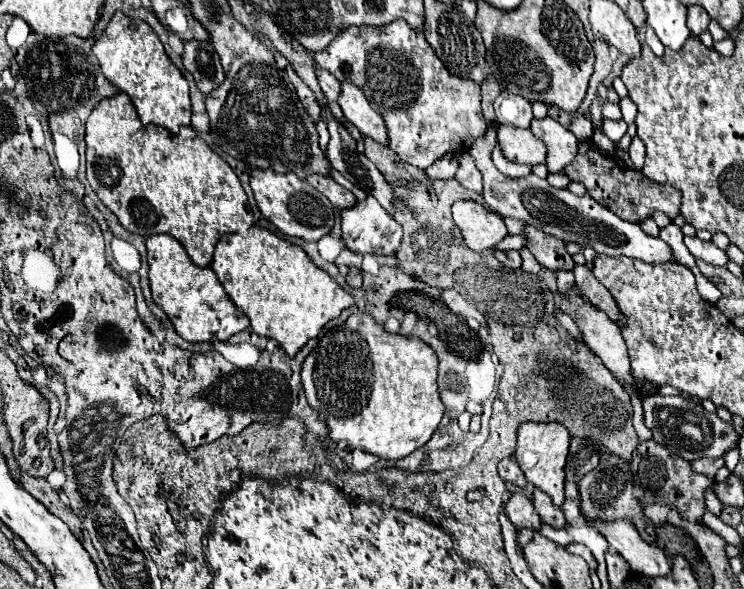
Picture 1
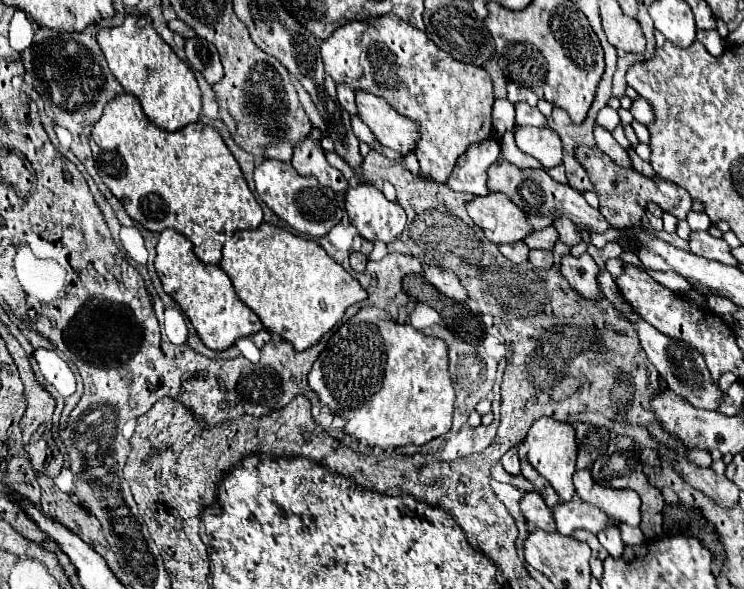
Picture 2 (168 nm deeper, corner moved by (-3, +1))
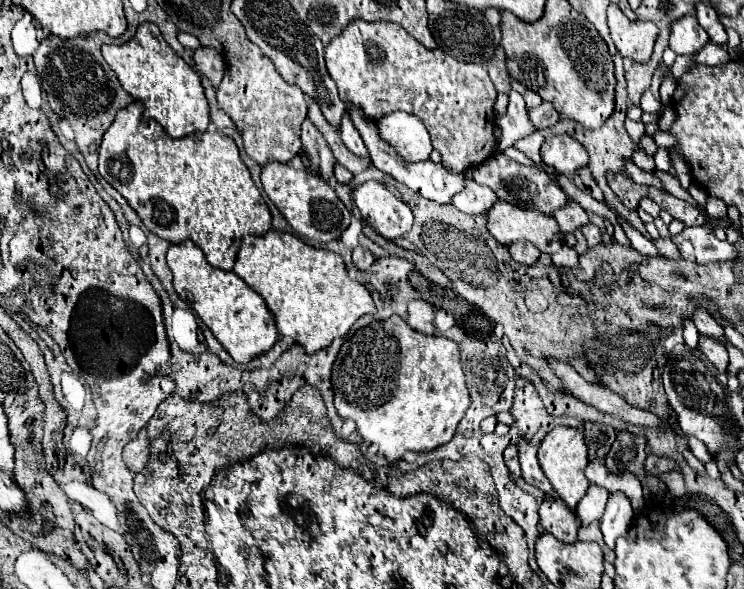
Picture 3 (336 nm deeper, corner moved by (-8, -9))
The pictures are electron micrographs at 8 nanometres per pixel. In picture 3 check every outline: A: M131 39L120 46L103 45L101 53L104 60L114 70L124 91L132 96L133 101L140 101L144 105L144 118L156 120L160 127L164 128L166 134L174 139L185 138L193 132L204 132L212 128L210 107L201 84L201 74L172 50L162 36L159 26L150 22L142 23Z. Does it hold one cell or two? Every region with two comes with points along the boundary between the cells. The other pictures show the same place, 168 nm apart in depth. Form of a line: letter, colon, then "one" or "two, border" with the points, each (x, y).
A: one

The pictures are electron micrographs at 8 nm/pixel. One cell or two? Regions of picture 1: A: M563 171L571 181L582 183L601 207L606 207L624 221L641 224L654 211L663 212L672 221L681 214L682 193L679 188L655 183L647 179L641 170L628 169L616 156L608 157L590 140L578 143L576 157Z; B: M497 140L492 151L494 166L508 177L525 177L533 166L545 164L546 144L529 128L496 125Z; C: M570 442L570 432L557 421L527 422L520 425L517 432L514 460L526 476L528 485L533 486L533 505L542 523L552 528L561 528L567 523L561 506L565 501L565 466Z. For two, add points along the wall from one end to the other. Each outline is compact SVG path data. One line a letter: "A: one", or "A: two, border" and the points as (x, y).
A: one
B: two, border (496, 145), (511, 160), (527, 163), (532, 166)
C: two, border (533, 486), (535, 485), (543, 490), (560, 507)

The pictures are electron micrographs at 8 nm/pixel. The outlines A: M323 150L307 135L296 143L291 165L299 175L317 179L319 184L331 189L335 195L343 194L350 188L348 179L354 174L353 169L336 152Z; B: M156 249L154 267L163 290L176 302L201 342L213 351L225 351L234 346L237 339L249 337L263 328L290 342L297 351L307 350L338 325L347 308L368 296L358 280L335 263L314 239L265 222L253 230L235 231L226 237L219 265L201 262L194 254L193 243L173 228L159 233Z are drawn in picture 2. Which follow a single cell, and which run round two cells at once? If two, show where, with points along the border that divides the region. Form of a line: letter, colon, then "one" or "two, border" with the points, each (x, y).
A: two, border (324, 152), (326, 161), (347, 179)
B: two, border (219, 265), (227, 275), (236, 295), (258, 317), (264, 327)

